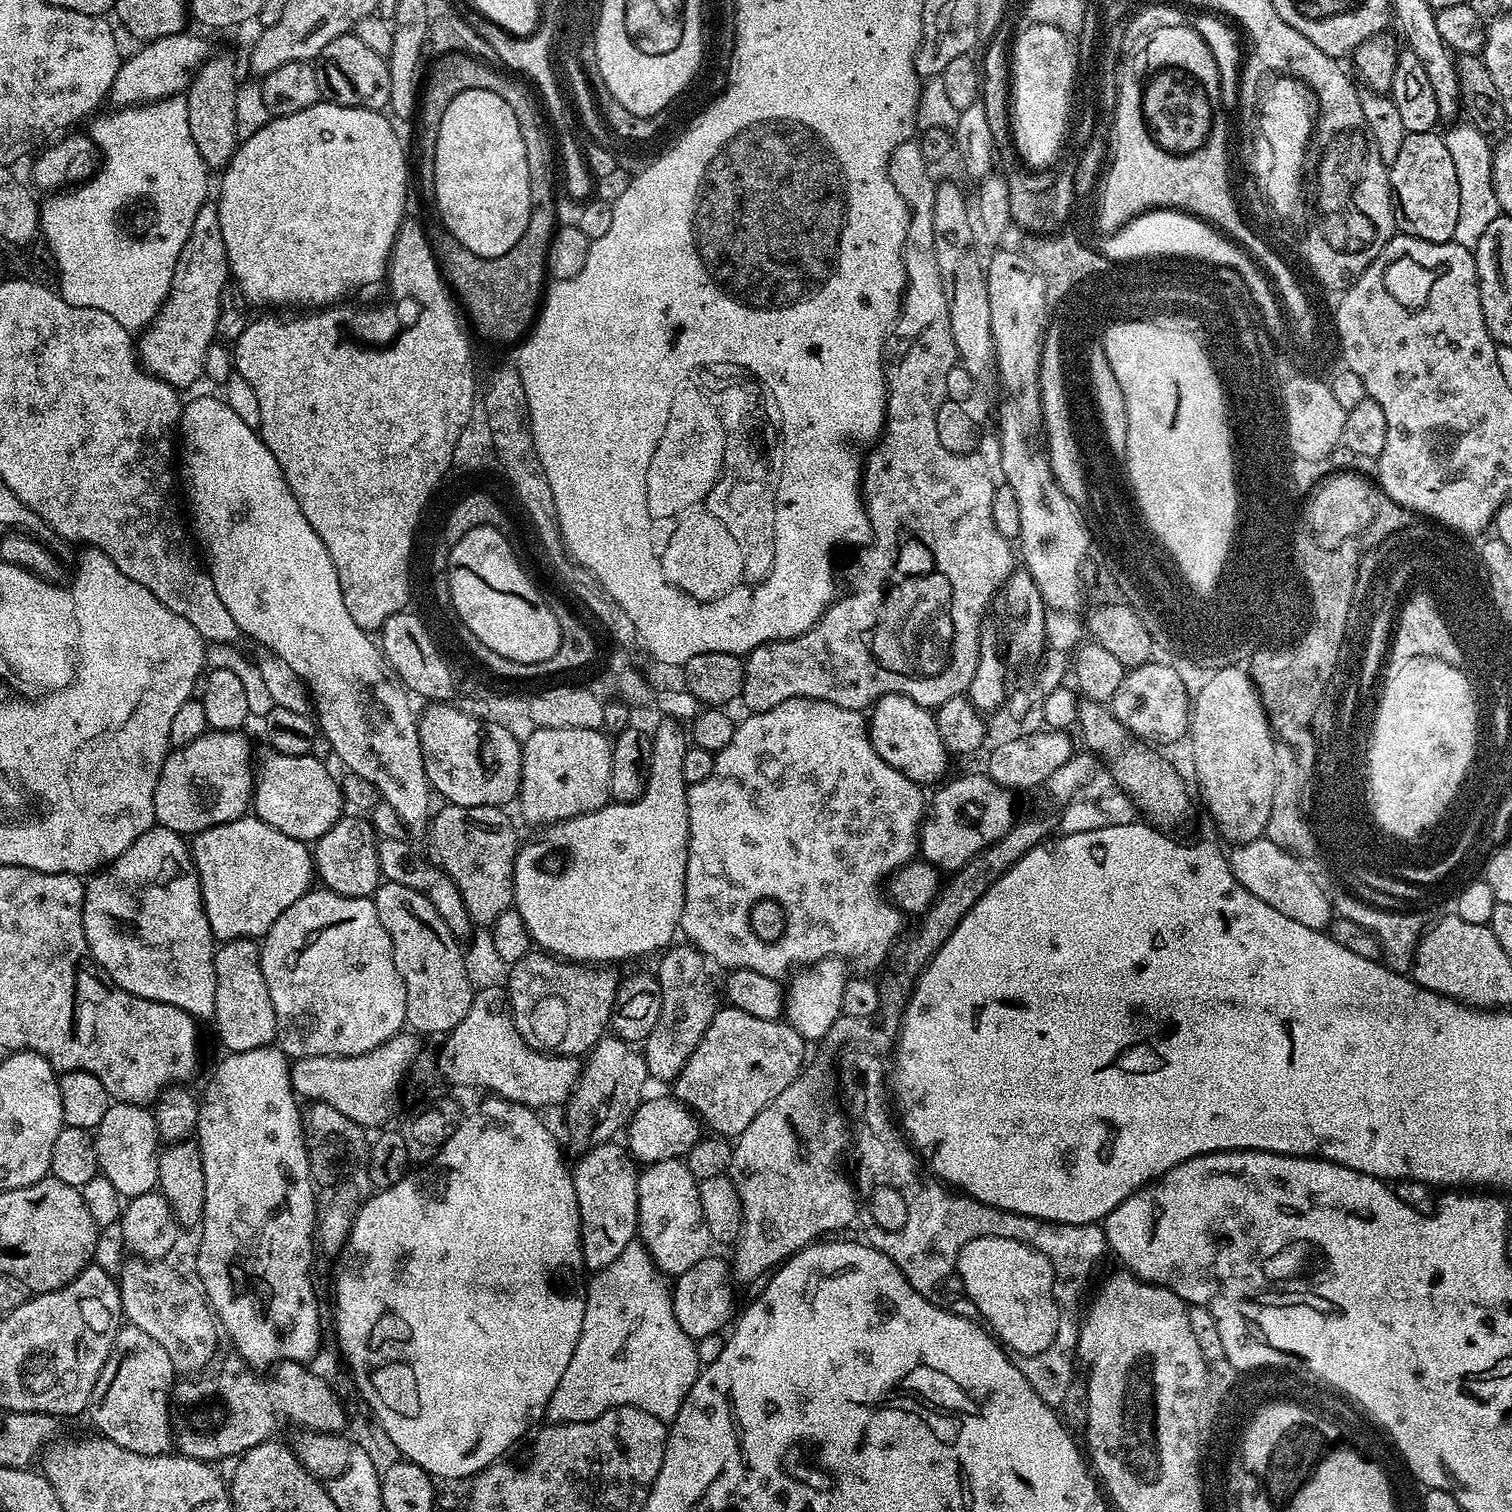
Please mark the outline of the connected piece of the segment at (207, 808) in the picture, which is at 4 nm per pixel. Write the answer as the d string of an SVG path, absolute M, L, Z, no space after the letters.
M209 730L186 746L169 751L164 759L158 782L154 786L155 823L181 834L195 834L226 822L234 822L249 811L254 783L254 756L243 731L218 732Z

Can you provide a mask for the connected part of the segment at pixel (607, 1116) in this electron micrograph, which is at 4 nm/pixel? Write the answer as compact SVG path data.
M601 1037L592 1051L587 1053L576 1086L564 1106L571 1142L579 1150L586 1150L594 1144L613 1139L613 1135L627 1125L642 1102L642 1092L649 1078L643 1053L616 1037Z

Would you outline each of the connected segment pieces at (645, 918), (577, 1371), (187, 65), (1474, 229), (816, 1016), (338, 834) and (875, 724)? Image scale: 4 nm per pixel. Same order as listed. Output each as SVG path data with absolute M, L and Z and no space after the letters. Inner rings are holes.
M661 719L661 724L656 729L651 729L652 753L646 761L646 779L644 792L636 800L623 802L609 802L603 808L575 816L569 820L560 820L557 824L547 825L544 832L537 840L532 840L528 845L521 847L516 853L514 861L514 874L512 875L512 899L514 907L522 918L526 930L530 934L533 945L559 959L571 960L577 964L589 966L616 966L619 960L632 960L635 956L648 956L651 952L659 953L673 943L680 927L682 906L684 905L684 887L686 886L686 862L688 861L688 807L686 798L688 789L682 774L682 762L686 758L690 747L679 723L674 719Z
M639 1242L626 1245L614 1262L599 1269L593 1276L596 1277L593 1280L591 1277L586 1284L582 1334L578 1338L574 1358L570 1358L570 1366L566 1366L558 1386L554 1386L554 1394L550 1394L547 1419L558 1424L593 1420L607 1408L633 1404L662 1421L671 1422L686 1394L690 1394L694 1382L700 1377L702 1359L696 1353L697 1341L688 1336L678 1318L674 1318L669 1277Z
M185 30L157 40L149 40L132 57L125 59L120 65L118 74L112 83L110 100L116 103L117 109L135 108L142 104L152 104L155 100L165 100L167 96L179 96L191 84L196 71L204 65L204 61L209 59L208 44L200 36L191 36L191 31Z
M1471 126L1452 128L1443 133L1443 138L1446 150L1450 150L1450 158L1454 158L1454 170L1458 170L1458 226L1454 226L1454 240L1455 243L1475 249L1486 226L1490 226L1490 222L1501 215L1500 203L1492 185L1493 145L1485 133Z
M839 958L819 960L791 973L782 1000L783 1019L806 1042L823 1041L824 1036L842 1015L842 990L850 978L849 965Z
M356 814L341 815L340 820L326 834L322 834L320 839L314 844L314 872L325 889L329 892L337 892L339 896L366 896L371 897L382 883L380 867L378 866L378 854L376 845L378 837L372 830L367 819Z
M890 694L872 705L867 722L867 733L874 750L878 750L894 770L906 774L921 786L935 785L941 779L939 776L948 768L950 753L942 742L942 734L938 734L935 715L929 709L905 696Z

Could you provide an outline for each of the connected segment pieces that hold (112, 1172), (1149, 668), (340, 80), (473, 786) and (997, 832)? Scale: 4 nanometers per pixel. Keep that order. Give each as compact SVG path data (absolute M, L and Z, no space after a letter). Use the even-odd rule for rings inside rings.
M111 1103L92 1134L96 1164L119 1195L126 1200L155 1189L158 1137L151 1111L138 1104Z
M1149 660L1143 664L1127 669L1124 673L1123 678L1120 680L1119 685L1115 688L1115 692L1112 695L1112 699L1110 701L1110 707L1112 709L1113 714L1115 714L1117 718L1119 718L1119 721L1122 722L1123 725L1126 725L1128 730L1134 734L1142 736L1145 735L1144 732L1146 731L1150 734L1160 734L1172 740L1178 740L1183 735L1184 737L1187 735L1190 726L1190 692L1188 696L1188 692L1186 690L1186 682L1183 676L1172 665L1156 661L1157 660Z
M355 34L339 36L316 55L314 61L318 90L329 104L341 104L350 108L368 108L378 112L388 108L390 98L390 70L385 57L362 42Z
M432 702L427 707L419 713L416 730L431 791L458 806L499 808L507 800L515 801L522 770L521 741L501 725L493 724L489 730L483 719L467 716L451 703Z
M983 771L980 772L960 776L949 784L941 783L935 789L937 792L930 796L920 825L918 852L927 863L935 864L941 873L953 874L959 871L975 855L998 842L1014 823L1013 793Z

